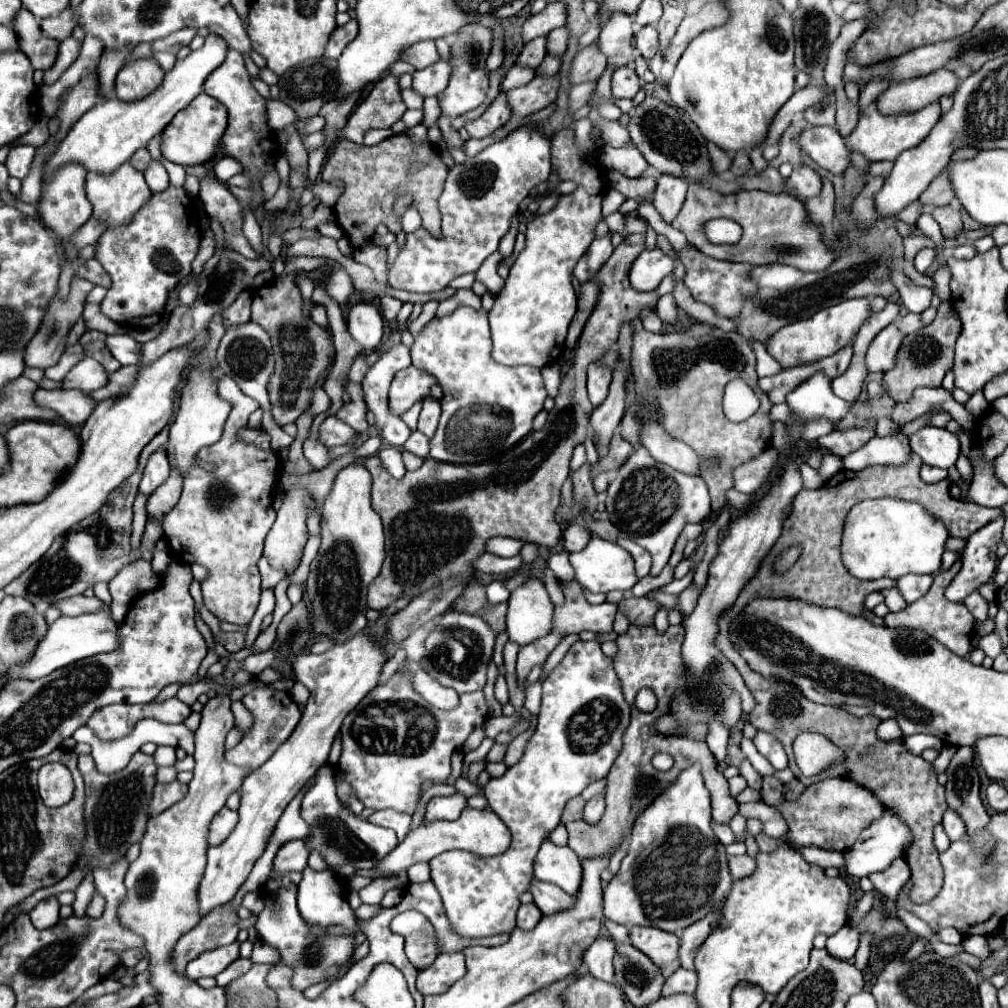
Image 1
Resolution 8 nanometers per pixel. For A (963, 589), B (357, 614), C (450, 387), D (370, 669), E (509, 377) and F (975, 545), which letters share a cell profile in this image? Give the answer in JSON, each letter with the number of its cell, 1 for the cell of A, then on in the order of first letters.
{"A":1,"B":2,"C":3,"D":4,"E":3,"F":1}

